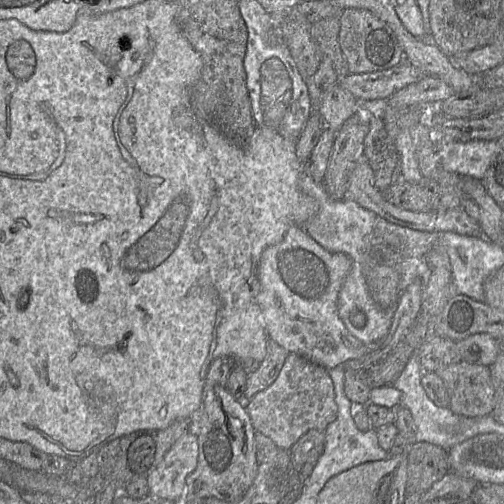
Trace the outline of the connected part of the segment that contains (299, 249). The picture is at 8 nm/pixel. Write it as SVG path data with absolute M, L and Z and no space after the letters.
M304 226L290 227L281 242L267 247L258 265L260 291L257 302L270 343L277 343L289 353L304 357L326 369L365 356L370 351L369 347L349 333L337 309L338 295L351 266L349 256L324 249L306 232Z

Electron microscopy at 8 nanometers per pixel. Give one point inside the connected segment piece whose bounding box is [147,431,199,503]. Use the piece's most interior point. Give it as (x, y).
(167, 481)

